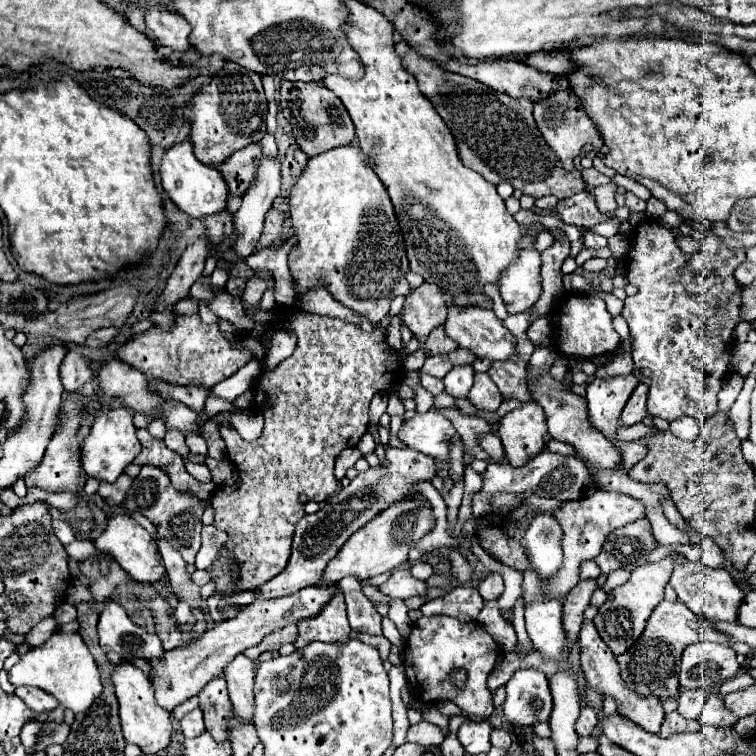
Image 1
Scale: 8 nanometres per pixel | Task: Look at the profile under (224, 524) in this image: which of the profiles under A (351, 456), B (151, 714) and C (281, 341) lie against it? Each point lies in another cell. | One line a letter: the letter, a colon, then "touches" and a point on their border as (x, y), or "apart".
A: touches (335, 460)
B: apart
C: touches (293, 350)

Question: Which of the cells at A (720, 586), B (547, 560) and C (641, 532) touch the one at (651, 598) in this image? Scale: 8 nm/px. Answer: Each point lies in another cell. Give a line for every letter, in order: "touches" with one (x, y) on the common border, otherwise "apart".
A: touches (673, 568)
B: apart
C: touches (639, 565)

